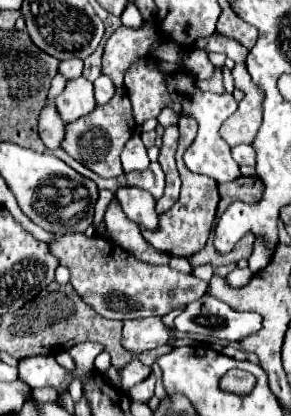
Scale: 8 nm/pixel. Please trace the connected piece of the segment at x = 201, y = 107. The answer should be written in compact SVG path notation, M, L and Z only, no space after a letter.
M150 55L138 57L134 63L130 63L130 67L124 73L124 85L126 85L126 93L132 101L134 119L138 125L144 123L146 119L158 117L160 111L166 107L170 107L176 115L194 117L198 121L196 141L184 153L184 163L188 169L192 169L194 173L214 177L218 183L234 181L238 177L238 165L230 155L230 147L218 135L220 125L237 109L238 103L234 100L234 95L226 92L216 94L202 91L196 87L196 79L190 73L186 73L186 71L166 73L160 69L160 63Z

